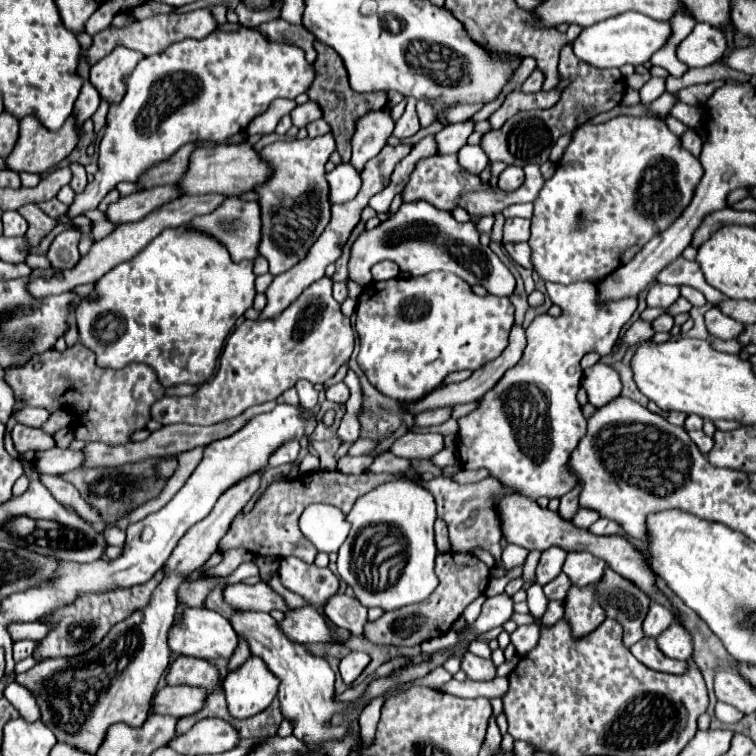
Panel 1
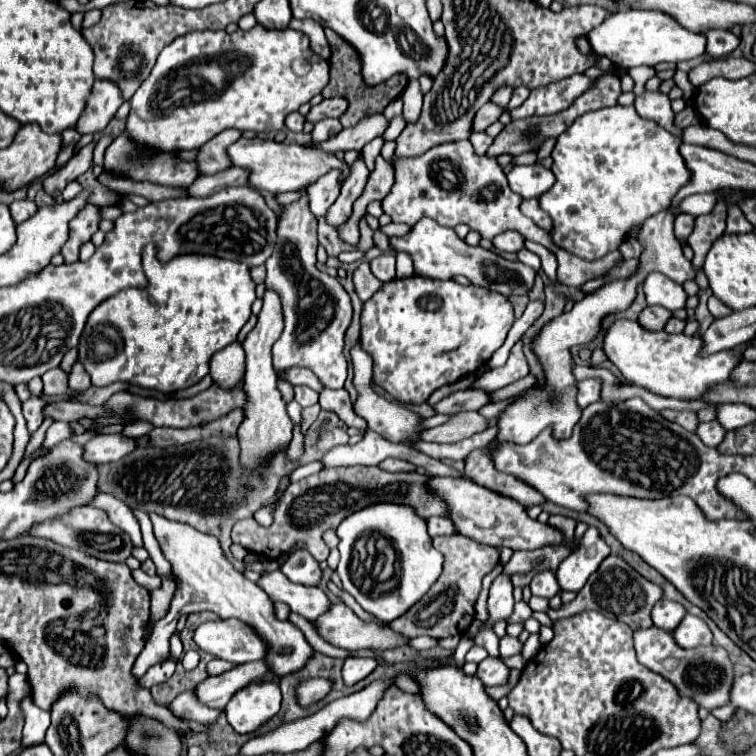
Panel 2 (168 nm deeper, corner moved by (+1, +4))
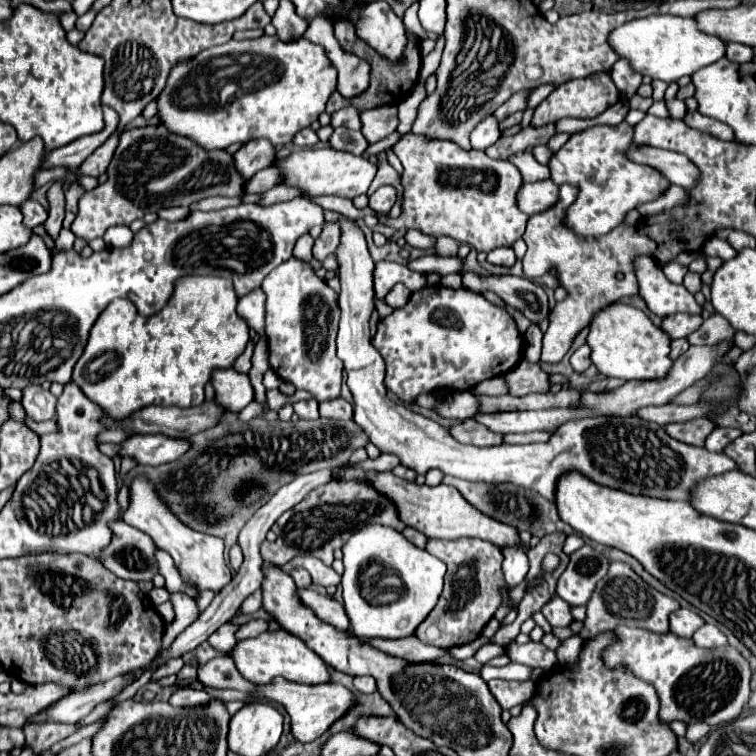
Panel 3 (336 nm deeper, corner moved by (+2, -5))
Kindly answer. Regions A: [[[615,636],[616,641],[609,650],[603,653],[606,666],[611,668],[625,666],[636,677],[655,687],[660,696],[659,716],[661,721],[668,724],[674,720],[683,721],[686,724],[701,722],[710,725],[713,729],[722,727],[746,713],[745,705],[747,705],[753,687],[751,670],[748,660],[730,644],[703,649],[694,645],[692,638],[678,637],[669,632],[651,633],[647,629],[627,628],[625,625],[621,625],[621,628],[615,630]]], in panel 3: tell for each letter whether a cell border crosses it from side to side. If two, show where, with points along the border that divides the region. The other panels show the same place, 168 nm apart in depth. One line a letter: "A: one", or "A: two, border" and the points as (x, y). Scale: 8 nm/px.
A: one

